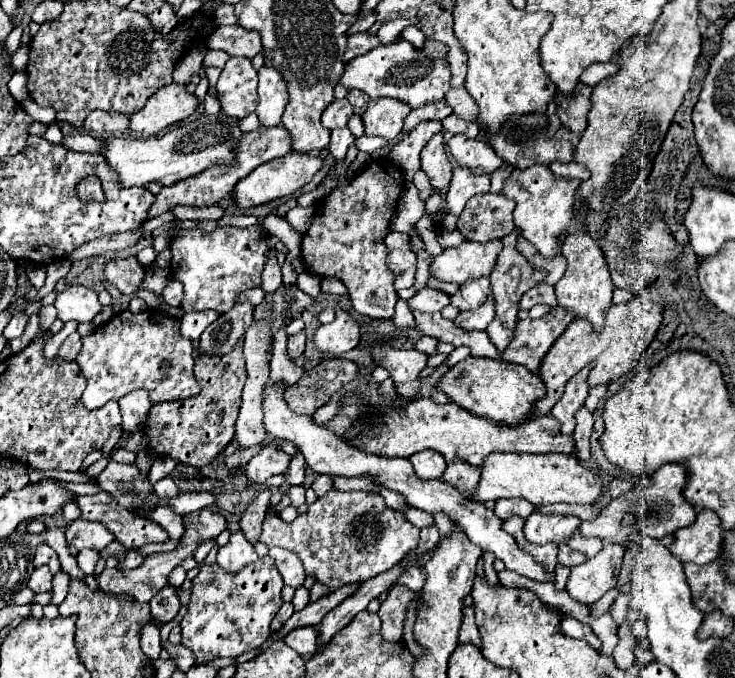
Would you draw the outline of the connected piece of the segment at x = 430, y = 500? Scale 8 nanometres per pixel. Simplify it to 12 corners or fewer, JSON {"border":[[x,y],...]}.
{"border":[[264,389],[264,429],[314,473],[368,475],[418,509],[444,511],[472,543],[532,581],[554,583],[502,519],[408,459],[364,453]]}

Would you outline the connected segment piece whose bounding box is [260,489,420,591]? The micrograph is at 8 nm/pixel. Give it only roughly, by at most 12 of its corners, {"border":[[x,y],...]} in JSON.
{"border":[[330,489],[260,541],[330,591],[394,567],[420,529],[380,495]]}

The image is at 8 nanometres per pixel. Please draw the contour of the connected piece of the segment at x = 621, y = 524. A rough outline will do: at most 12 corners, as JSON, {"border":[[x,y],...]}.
{"border":[[664,465],[612,499],[584,537],[624,545],[692,525],[686,467]]}

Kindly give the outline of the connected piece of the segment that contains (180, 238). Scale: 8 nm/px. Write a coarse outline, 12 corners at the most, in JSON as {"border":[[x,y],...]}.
{"border":[[258,227],[182,229],[170,243],[184,311],[226,313],[258,287]]}

